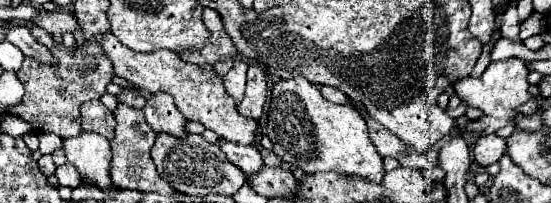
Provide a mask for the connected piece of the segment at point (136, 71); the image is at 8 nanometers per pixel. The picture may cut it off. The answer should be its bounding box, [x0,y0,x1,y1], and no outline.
[98,34,256,144]

